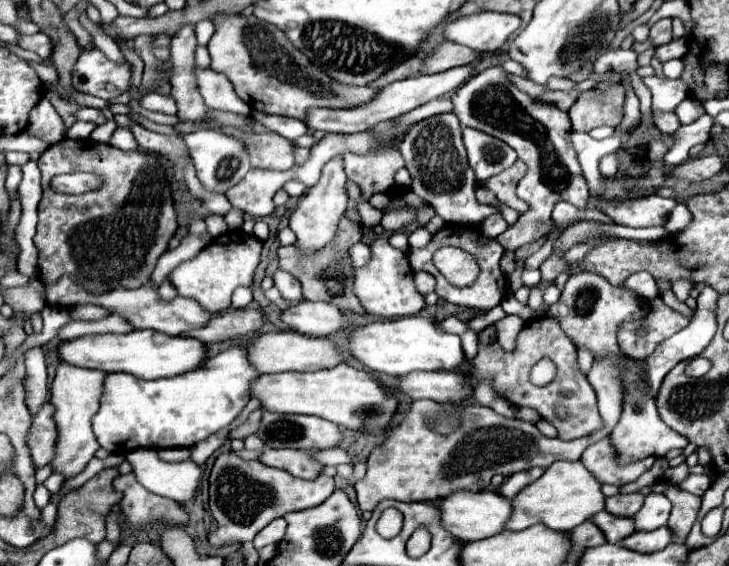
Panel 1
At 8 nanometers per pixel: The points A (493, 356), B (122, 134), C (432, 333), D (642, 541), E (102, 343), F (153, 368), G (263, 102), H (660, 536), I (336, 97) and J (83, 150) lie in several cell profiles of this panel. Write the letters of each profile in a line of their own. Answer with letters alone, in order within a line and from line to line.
A
B
C
D H
E F
G I
J

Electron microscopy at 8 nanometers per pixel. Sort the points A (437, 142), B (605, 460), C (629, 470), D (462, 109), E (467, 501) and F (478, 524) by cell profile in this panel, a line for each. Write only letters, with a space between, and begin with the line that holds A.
A
B C
D
E F

